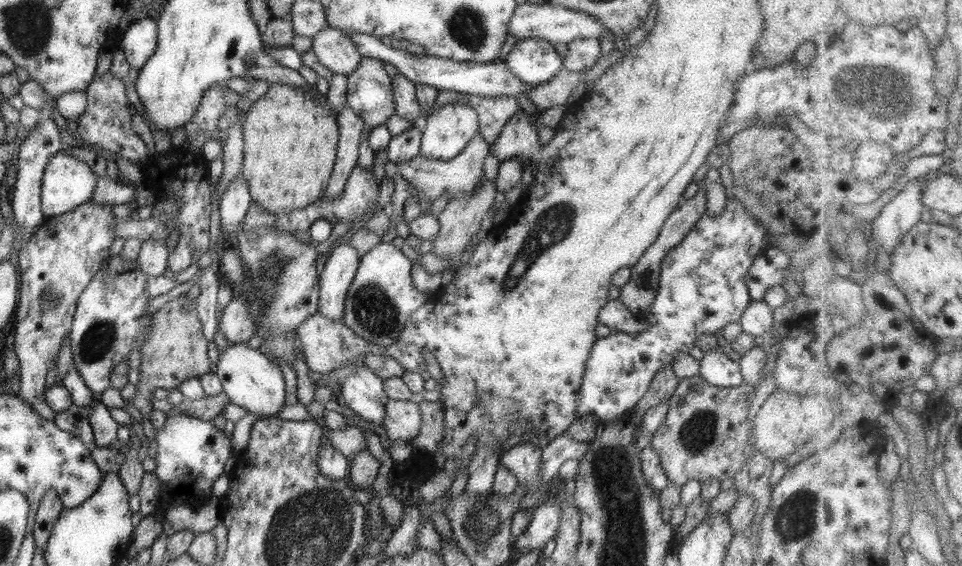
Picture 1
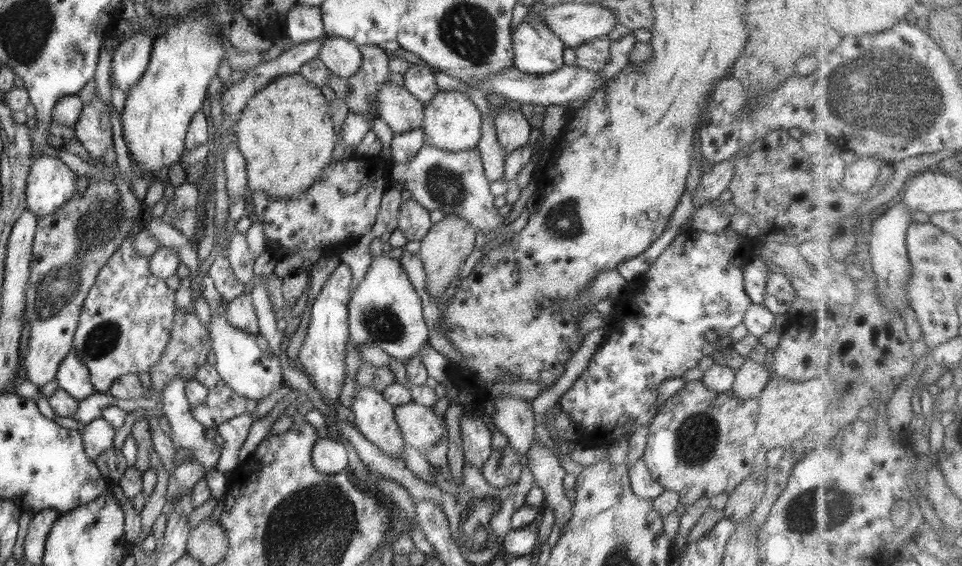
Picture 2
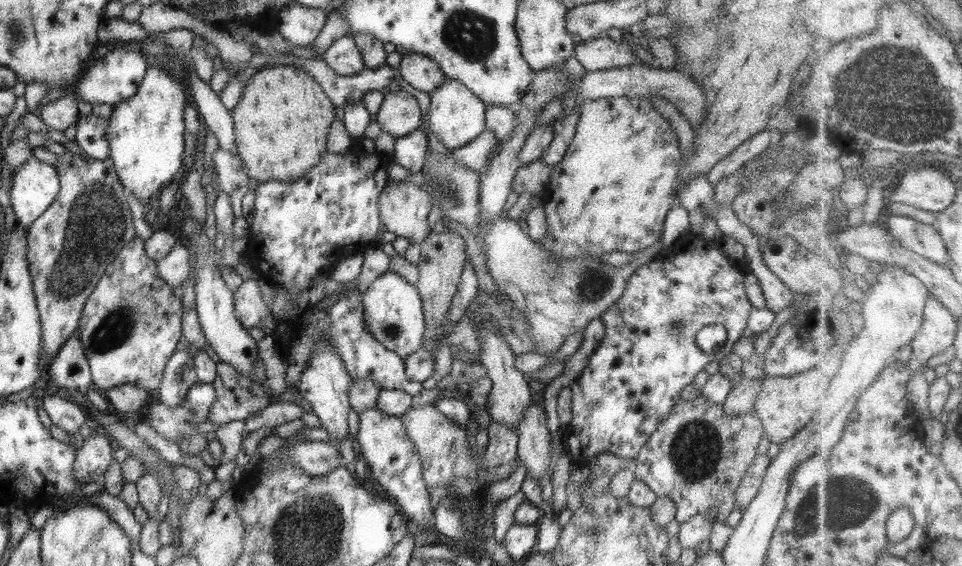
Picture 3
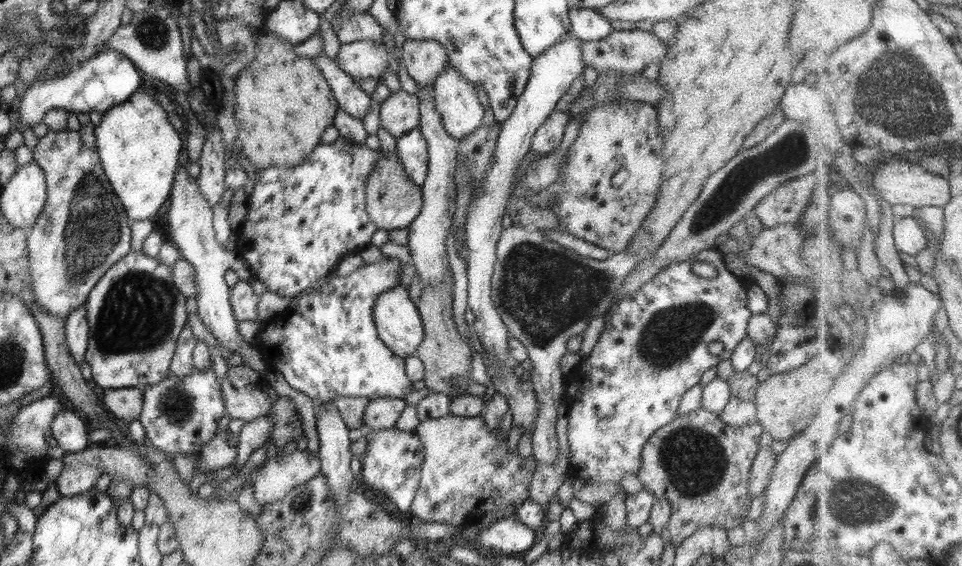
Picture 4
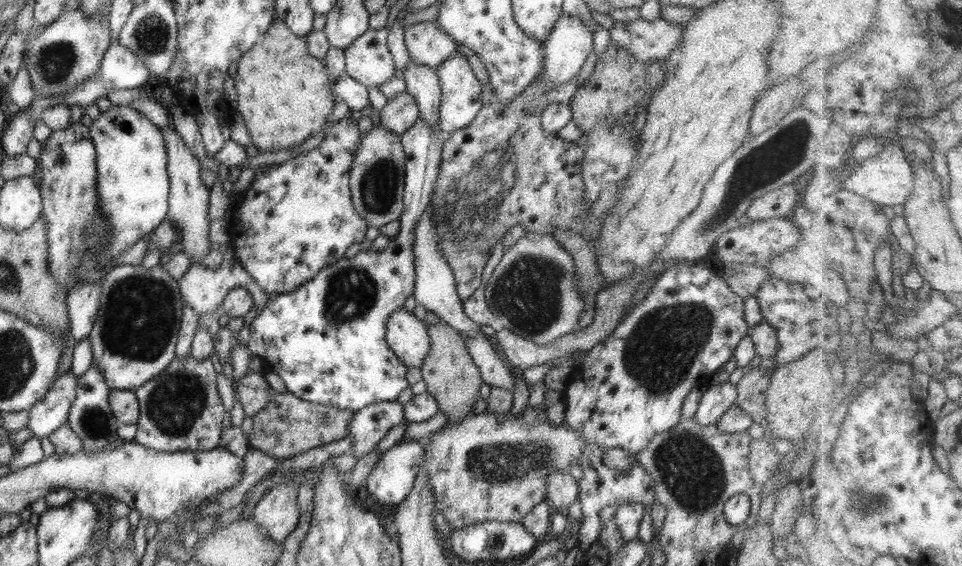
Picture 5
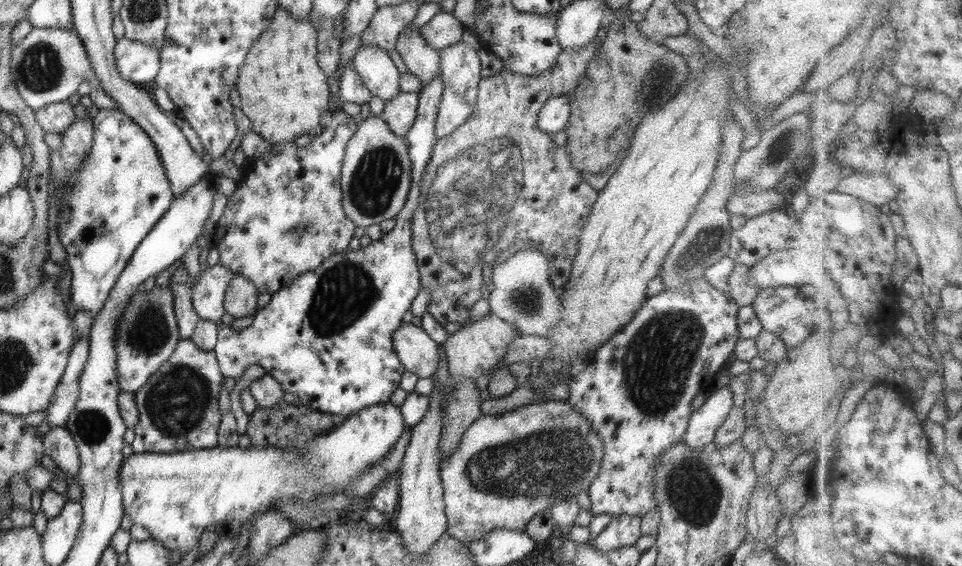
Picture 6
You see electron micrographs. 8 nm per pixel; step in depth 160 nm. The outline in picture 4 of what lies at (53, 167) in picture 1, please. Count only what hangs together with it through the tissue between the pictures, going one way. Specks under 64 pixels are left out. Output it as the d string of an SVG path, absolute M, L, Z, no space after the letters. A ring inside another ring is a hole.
M35 162L18 167L2 190L5 219L16 228L33 227L46 202L46 186L46 176Z

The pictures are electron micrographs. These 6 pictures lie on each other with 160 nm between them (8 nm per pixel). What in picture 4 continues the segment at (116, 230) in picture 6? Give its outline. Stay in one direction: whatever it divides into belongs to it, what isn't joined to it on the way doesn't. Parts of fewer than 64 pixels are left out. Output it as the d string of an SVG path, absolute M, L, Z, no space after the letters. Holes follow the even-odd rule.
M140 86L140 89L126 100L126 103L118 104L102 113L102 120L98 126L95 126L94 131L95 149L101 158L102 168L110 181L112 191L127 211L130 222L146 220L146 218L155 221L159 217L160 208L162 204L166 204L172 191L178 165L180 165L180 153L182 146L184 147L184 134L174 129L168 113L158 105L153 93L155 91L150 88L146 90L144 86ZM76 307L65 320L65 335L68 350L74 357L78 366L85 360L85 352L89 343L88 320L86 320L86 307Z

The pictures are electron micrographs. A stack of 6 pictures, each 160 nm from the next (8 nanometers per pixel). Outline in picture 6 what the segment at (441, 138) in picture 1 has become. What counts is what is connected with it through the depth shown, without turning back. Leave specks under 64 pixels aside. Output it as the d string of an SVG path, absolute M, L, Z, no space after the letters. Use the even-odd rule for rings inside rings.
M463 40L454 46L444 48L439 52L439 76L442 78L444 91L442 91L442 101L440 101L436 118L435 135L438 139L448 136L462 124L465 124L474 112L479 84L482 80L481 60L478 52Z

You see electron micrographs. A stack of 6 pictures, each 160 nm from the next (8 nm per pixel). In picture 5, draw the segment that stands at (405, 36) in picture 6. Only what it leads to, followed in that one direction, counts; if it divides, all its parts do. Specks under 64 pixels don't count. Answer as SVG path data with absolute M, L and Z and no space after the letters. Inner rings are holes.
M411 59L404 70L403 80L406 84L405 92L414 96L416 100L420 118L432 127L438 138L444 142L450 133L444 133L439 127L441 86L436 70L430 66L422 66Z

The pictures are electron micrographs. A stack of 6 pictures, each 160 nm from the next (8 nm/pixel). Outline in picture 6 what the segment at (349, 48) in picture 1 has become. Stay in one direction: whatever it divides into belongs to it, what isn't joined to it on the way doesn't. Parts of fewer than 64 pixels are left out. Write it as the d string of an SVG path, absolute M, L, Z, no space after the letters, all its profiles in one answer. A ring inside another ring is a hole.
M370 45L360 46L354 54L352 66L371 96L386 102L400 94L398 82L401 74L388 51Z

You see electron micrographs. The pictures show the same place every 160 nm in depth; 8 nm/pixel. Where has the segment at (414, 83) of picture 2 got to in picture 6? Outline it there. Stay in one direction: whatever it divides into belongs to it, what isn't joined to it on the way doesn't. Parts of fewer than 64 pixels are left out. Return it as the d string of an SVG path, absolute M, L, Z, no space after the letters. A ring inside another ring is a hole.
M439 11L428 23L420 26L419 31L422 40L440 52L462 41L464 24L453 13Z

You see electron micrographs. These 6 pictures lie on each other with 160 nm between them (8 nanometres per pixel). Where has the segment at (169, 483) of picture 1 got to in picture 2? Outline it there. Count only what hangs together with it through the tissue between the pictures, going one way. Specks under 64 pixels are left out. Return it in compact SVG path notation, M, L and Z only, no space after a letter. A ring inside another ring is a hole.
M178 375L175 379L169 380L165 388L157 395L161 397L162 408L161 410L167 417L170 423L170 438L178 451L180 448L184 450L190 450L188 455L188 461L196 460L205 468L205 472L210 472L212 469L216 469L218 458L220 458L221 448L214 442L214 439L208 439L204 437L205 426L202 426L191 413L191 405L188 402L186 396L186 385L189 380L186 377Z

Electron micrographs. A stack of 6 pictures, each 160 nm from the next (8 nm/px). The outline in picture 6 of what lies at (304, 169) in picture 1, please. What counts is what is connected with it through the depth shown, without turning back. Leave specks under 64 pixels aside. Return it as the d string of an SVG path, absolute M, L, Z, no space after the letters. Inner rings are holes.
M278 5L269 27L245 57L235 85L241 110L252 122L251 131L268 143L285 144L309 134L320 125L321 116L329 110L328 77L317 62L317 42L321 34L309 18L294 18Z

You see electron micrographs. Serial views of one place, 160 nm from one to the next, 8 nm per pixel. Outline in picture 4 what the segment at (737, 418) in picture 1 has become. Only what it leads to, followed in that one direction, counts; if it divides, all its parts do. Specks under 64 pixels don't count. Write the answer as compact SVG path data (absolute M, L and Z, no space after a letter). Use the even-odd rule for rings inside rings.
M700 407L692 412L678 413L674 420L650 436L641 452L641 466L637 477L644 488L652 492L657 499L670 501L671 516L666 526L666 530L670 532L670 540L667 540L667 543L676 548L694 532L708 526L727 531L743 525L742 517L746 515L753 501L753 496L749 493L749 478L763 431L763 426L758 422L732 426L726 424L715 412Z

